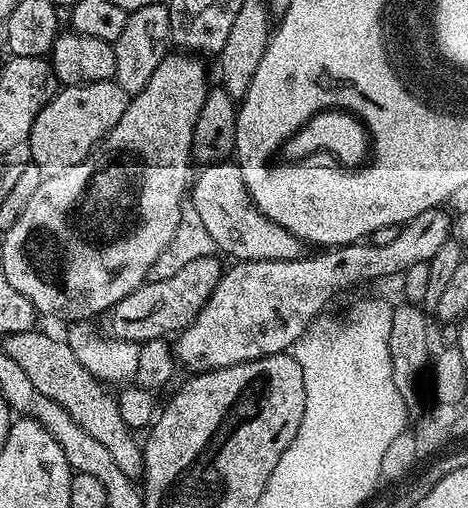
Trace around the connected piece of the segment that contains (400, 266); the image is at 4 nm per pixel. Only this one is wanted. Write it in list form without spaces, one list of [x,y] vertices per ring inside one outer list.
[[[436,209],[403,224],[389,245],[360,241],[293,261],[232,262],[232,267],[220,274],[201,313],[184,331],[178,332],[173,343],[175,358],[188,367],[188,372],[202,373],[290,352],[307,332],[308,325],[326,312],[323,310],[334,295],[386,275],[402,276],[409,265],[429,263],[452,234],[452,226],[452,216],[446,210]]]

